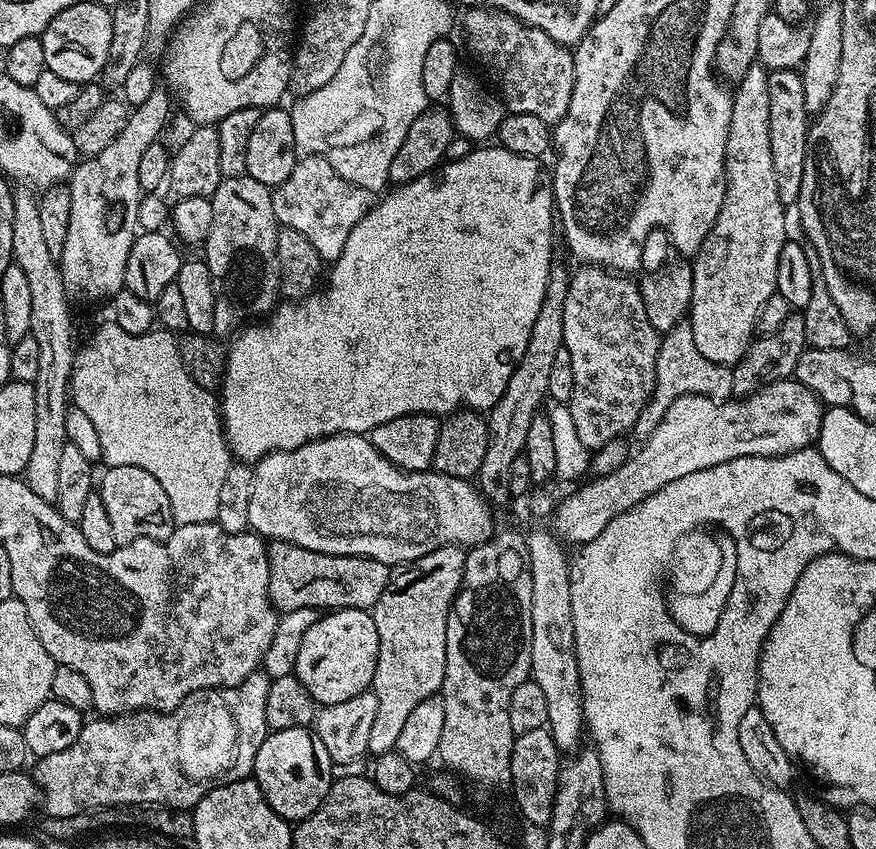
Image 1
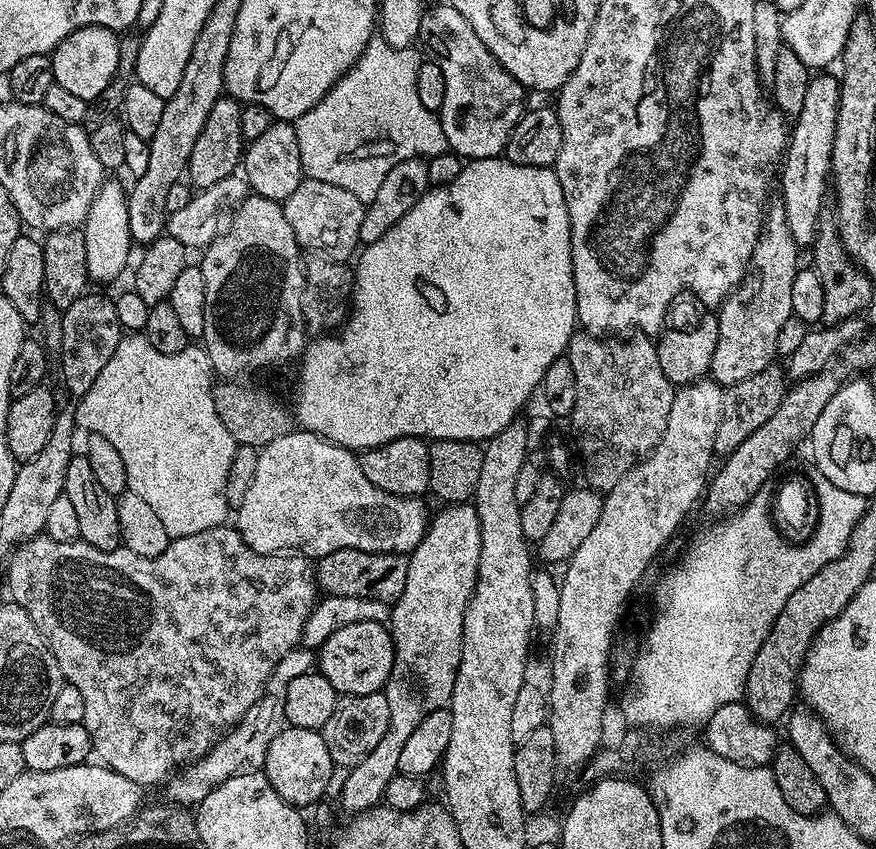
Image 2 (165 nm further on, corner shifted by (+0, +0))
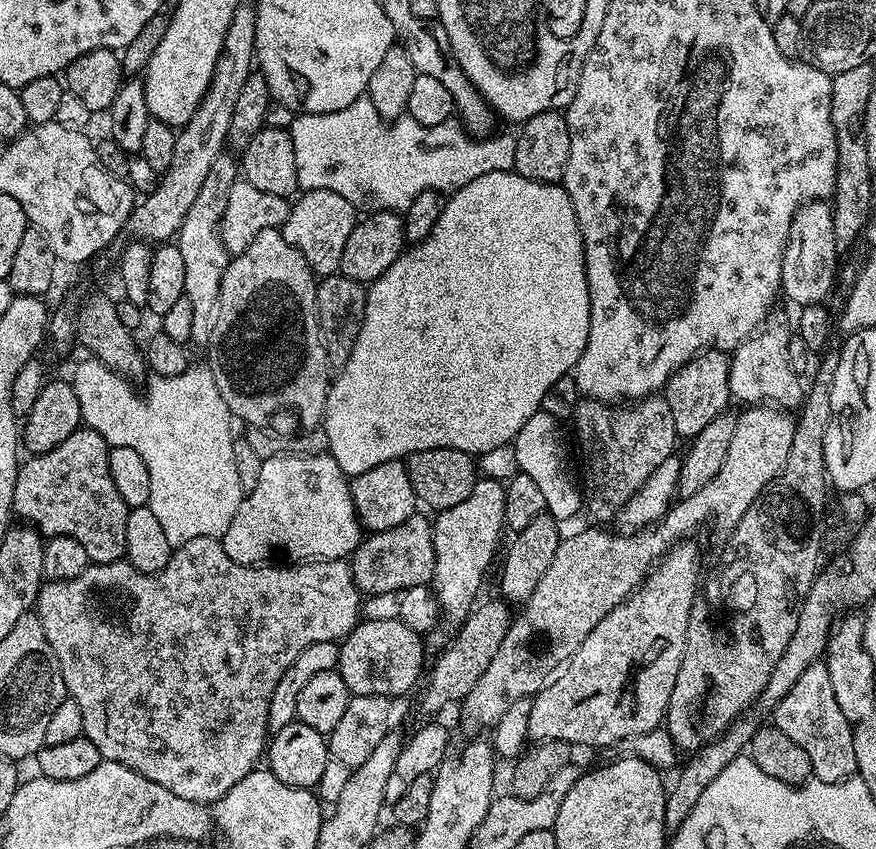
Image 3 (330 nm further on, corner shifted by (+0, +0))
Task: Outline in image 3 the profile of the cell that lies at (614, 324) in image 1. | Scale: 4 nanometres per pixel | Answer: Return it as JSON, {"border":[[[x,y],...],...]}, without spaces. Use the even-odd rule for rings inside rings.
{"border":[[[663,395],[646,396],[639,402],[628,402],[617,406],[602,400],[581,399],[576,406],[574,425],[576,424],[576,444],[580,447],[580,456],[584,459],[584,480],[582,476],[582,504],[593,516],[593,521],[608,522],[617,515],[634,493],[677,451],[678,437],[674,430],[674,414]]]}

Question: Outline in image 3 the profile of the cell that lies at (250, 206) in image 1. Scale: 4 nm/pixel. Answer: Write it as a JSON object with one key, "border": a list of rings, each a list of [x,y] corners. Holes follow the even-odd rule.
{"border":[[[279,228],[262,230],[262,234],[246,246],[242,255],[229,259],[218,290],[216,319],[212,322],[212,333],[206,345],[206,367],[214,374],[218,394],[222,394],[237,421],[245,420],[245,425],[260,426],[283,408],[289,408],[304,423],[305,429],[317,427],[323,421],[330,365],[316,317],[317,283],[306,258],[302,258],[299,250],[286,242]]]}

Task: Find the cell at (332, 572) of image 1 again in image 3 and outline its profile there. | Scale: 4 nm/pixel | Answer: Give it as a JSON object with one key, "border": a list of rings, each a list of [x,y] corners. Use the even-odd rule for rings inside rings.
{"border":[[[417,514],[406,518],[394,530],[365,535],[350,557],[356,588],[365,597],[390,594],[390,590],[406,590],[406,586],[431,585],[434,574],[434,538],[432,520]]]}

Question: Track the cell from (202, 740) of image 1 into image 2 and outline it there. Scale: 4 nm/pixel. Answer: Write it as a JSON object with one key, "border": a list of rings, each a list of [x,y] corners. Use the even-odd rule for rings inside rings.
{"border":[[[298,646],[274,666],[272,677],[268,679],[266,694],[260,697],[260,701],[237,722],[219,742],[212,745],[212,749],[201,760],[193,760],[185,764],[179,774],[173,775],[167,781],[167,799],[173,804],[185,806],[199,806],[204,801],[206,794],[214,790],[222,782],[226,782],[239,772],[250,772],[263,769],[266,762],[266,750],[270,750],[270,742],[278,735],[285,723],[284,707],[286,706],[286,686],[294,682],[302,674],[313,671],[318,656],[313,649]]]}

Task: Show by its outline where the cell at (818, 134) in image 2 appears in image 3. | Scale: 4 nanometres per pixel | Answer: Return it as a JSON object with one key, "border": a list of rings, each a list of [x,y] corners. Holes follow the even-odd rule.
{"border":[[[809,202],[801,204],[790,222],[790,234],[786,238],[786,250],[782,254],[783,295],[789,296],[796,306],[818,304],[827,301],[832,283],[837,283],[836,239],[834,238],[834,218],[832,205],[828,202]]]}

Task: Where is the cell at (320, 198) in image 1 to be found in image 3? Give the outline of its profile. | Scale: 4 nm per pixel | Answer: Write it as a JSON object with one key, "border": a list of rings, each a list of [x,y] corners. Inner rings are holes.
{"border":[[[310,190],[301,191],[299,195],[291,201],[288,209],[288,217],[283,226],[284,237],[290,246],[294,246],[306,258],[308,265],[312,267],[313,273],[317,277],[335,276],[339,273],[342,262],[342,250],[346,246],[346,241],[350,239],[350,230],[354,230],[358,219],[358,210],[342,194],[334,194],[334,190]]]}

